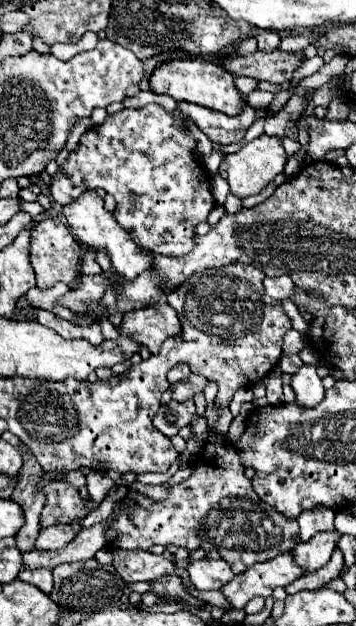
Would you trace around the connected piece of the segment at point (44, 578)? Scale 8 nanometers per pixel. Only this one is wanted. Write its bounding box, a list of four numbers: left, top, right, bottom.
[18,568,52,594]

